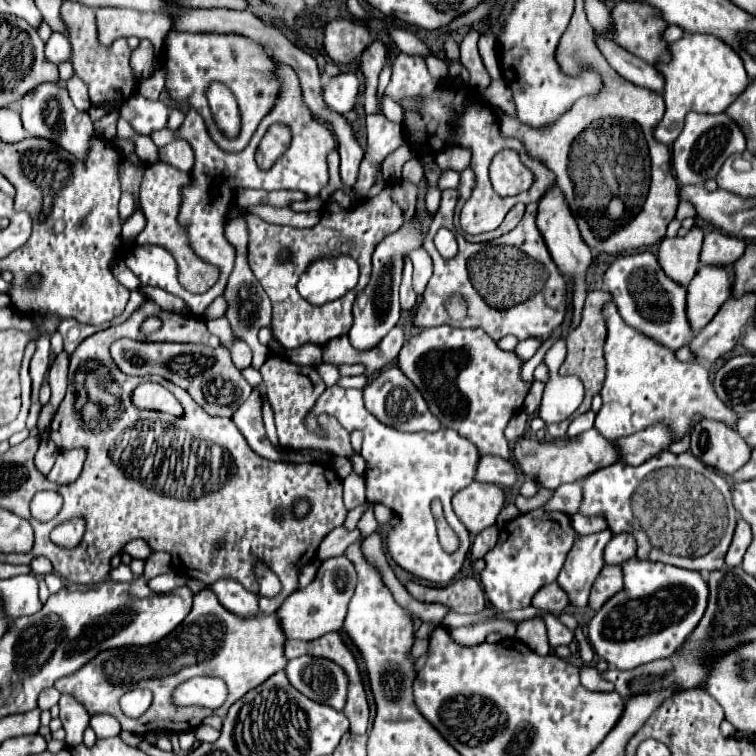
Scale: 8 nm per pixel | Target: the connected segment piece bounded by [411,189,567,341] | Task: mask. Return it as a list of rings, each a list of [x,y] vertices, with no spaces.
[[[445,189],[437,217],[425,237],[425,251],[431,255],[435,271],[421,295],[417,307],[411,311],[411,323],[417,331],[451,325],[451,327],[483,327],[493,341],[505,335],[515,335],[521,341],[527,337],[547,339],[551,331],[563,321],[567,309],[567,283],[553,263],[549,249],[535,225],[537,203],[529,203],[521,223],[499,237],[499,245],[469,243],[457,235],[459,253],[453,259],[443,259],[433,245],[433,237],[441,227],[453,231],[453,215],[459,199],[457,189]]]

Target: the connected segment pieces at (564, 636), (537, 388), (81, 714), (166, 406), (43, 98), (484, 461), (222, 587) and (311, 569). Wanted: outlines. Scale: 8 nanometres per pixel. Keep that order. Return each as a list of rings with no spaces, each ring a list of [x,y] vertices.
[[[545,613],[543,621],[547,627],[547,637],[549,637],[551,649],[555,649],[557,645],[569,645],[573,641],[573,631],[567,629],[561,621],[557,621],[557,617],[553,613]]]
[[[533,381],[533,387],[531,387],[531,391],[529,391],[527,399],[525,399],[525,405],[523,405],[529,415],[539,409],[539,403],[541,403],[541,397],[543,397],[543,389],[545,389],[545,385],[541,381]]]
[[[61,695],[59,699],[59,719],[63,721],[63,729],[67,731],[65,743],[69,747],[81,745],[83,743],[83,733],[89,727],[89,713],[85,711],[85,707],[81,703],[75,701],[75,697],[71,695]]]
[[[147,381],[141,383],[133,395],[131,401],[139,409],[153,409],[153,411],[167,411],[173,415],[181,415],[181,405],[171,391],[167,391],[163,385]]]
[[[59,81],[37,85],[37,89],[31,89],[31,93],[23,95],[19,105],[21,105],[21,121],[29,135],[55,141],[57,145],[71,151],[79,159],[83,159],[87,155],[89,139],[95,135],[93,121],[87,113],[81,113],[75,109],[65,85],[61,85]]]
[[[483,455],[479,459],[479,467],[475,475],[477,481],[493,483],[499,487],[513,487],[519,481],[519,477],[521,473],[511,459],[503,461],[503,457],[491,457],[491,455]]]
[[[219,579],[211,585],[211,591],[217,595],[221,605],[241,617],[251,617],[259,611],[257,595],[249,593],[235,579]]]
[[[309,563],[309,565],[305,565],[301,569],[301,573],[299,573],[299,589],[303,589],[305,585],[309,585],[313,581],[313,577],[317,573],[317,567],[319,567],[317,563]]]

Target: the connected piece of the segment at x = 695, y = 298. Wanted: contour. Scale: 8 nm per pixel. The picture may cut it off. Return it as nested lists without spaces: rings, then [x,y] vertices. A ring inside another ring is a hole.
[[[703,265],[687,285],[687,317],[695,331],[703,329],[731,297],[731,269]]]

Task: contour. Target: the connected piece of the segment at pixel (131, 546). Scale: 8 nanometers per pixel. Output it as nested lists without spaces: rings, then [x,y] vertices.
[[[129,541],[123,551],[129,553],[131,557],[139,557],[139,559],[145,559],[153,553],[153,549],[147,547],[147,541]]]

